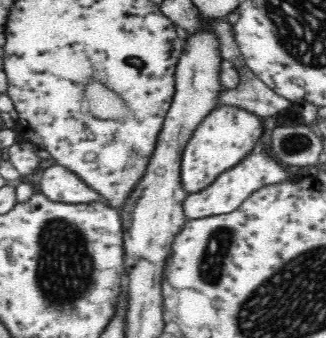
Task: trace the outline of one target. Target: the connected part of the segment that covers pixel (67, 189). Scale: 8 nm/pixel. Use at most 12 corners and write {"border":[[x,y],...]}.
{"border":[[59,165],[46,169],[40,193],[53,203],[90,204],[101,197]]}

